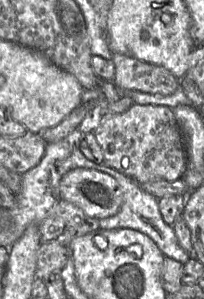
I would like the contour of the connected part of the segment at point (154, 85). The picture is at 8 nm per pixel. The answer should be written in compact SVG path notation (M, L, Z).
M113 53L114 84L122 91L140 91L155 95L173 94L179 80L166 68L120 53Z

